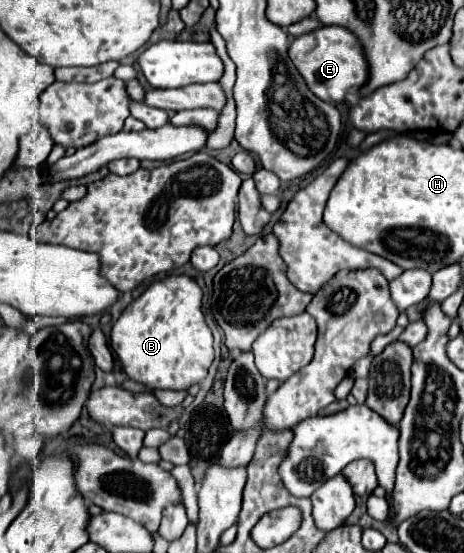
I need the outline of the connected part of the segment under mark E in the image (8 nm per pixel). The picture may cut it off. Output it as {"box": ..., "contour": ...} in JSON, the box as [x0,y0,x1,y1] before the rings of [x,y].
{"box":[289,25,369,103],"contour":[[[339,25],[319,27],[311,33],[295,37],[289,47],[289,57],[299,69],[307,87],[327,103],[331,101],[339,103],[349,95],[357,95],[369,75],[359,39],[353,33],[347,33],[347,29]]]}

